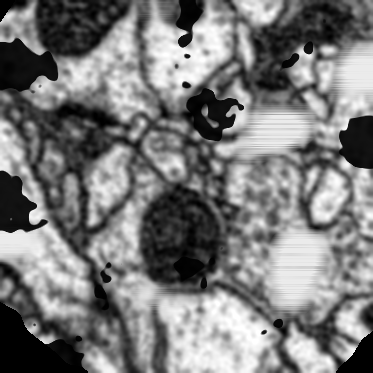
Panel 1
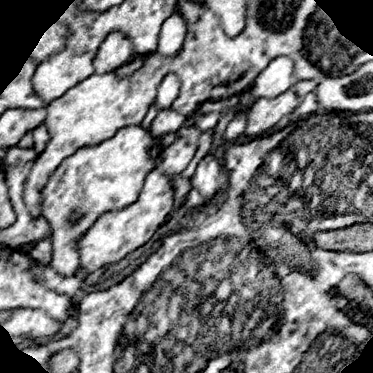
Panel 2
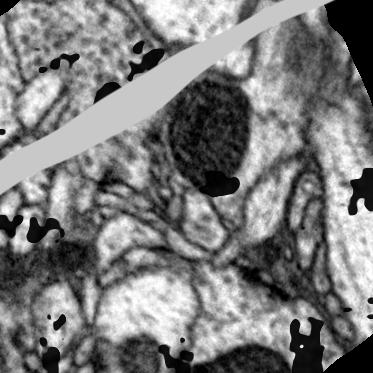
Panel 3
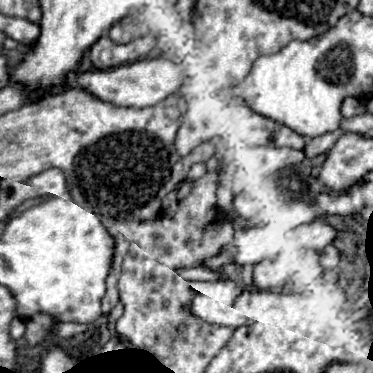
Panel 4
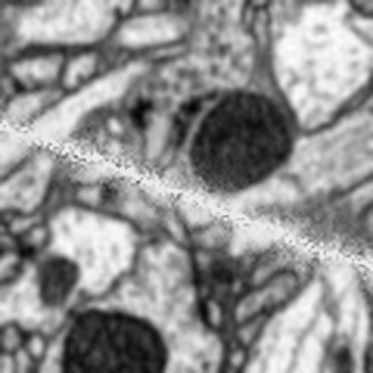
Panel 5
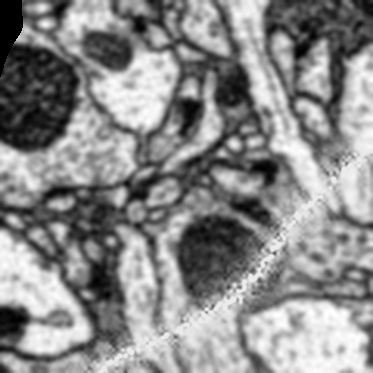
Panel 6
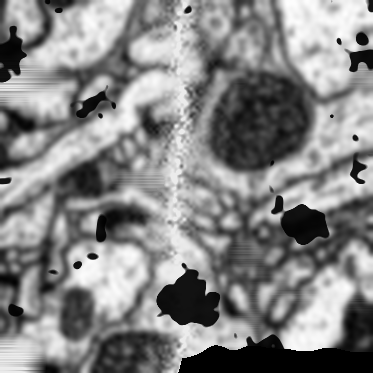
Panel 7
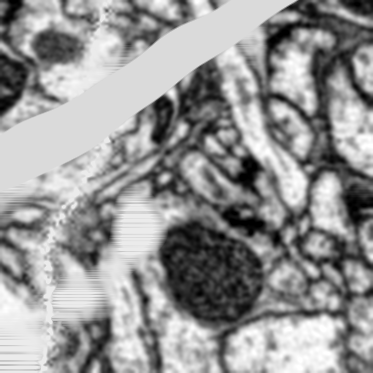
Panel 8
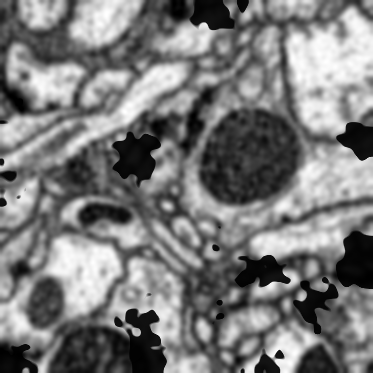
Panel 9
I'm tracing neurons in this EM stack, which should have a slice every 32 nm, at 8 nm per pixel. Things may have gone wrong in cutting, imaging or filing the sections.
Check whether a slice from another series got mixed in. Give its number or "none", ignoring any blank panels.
2

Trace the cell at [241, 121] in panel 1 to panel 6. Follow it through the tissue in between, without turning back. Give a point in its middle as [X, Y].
[211, 127]

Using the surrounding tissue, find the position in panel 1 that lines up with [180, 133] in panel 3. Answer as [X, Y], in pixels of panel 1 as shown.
[207, 229]

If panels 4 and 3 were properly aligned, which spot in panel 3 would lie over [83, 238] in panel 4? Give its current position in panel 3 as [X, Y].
[190, 19]

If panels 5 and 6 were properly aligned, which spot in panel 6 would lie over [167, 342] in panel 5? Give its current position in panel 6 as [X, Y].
[38, 153]

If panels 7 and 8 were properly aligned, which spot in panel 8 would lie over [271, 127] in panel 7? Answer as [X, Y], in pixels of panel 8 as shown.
[205, 285]

